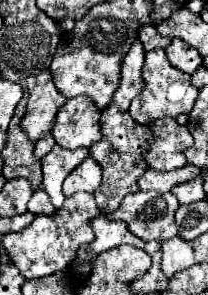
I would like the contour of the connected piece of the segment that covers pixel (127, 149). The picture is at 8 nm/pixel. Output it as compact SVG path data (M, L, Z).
M135 42L129 50L129 54L123 60L121 66L121 84L117 88L117 92L113 94L113 102L101 112L101 130L103 130L103 138L91 146L91 156L103 166L103 182L101 186L95 190L95 200L97 206L101 210L101 214L111 214L121 206L121 200L131 194L137 192L137 180L147 172L147 162L143 158L143 152L149 148L151 142L151 128L135 122L129 116L129 104L135 96L141 94L143 90L143 78L141 78L141 68L143 68L143 60L145 60L145 50L139 42Z

